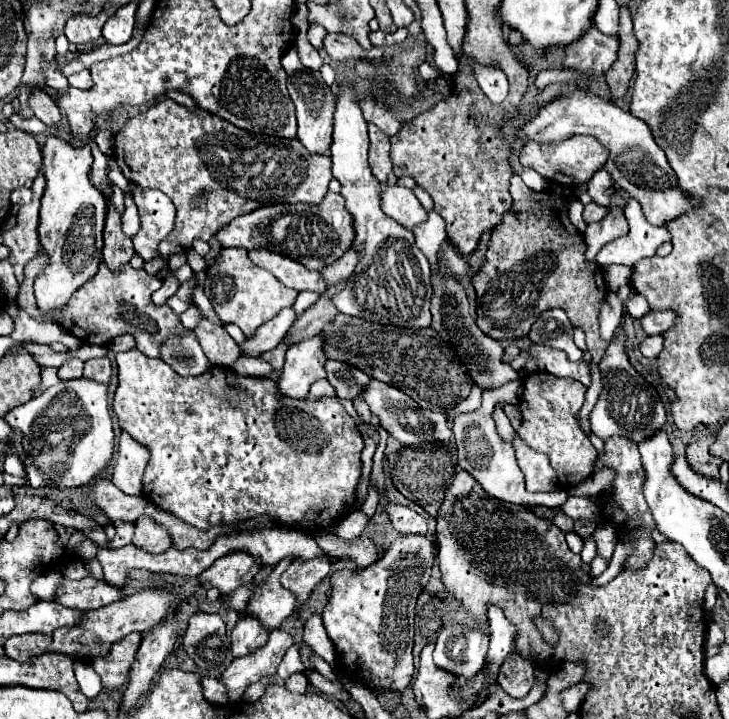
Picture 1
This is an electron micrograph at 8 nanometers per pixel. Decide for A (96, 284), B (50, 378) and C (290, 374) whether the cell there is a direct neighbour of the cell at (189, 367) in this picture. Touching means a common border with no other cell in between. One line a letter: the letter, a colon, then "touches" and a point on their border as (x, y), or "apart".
A: touches (168, 338)
B: apart
C: apart

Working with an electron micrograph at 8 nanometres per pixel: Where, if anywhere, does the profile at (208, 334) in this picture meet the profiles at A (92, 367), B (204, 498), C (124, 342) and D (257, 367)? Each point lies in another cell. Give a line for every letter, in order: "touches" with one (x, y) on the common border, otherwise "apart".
A: apart
B: touches (221, 365)
C: apart
D: touches (234, 360)

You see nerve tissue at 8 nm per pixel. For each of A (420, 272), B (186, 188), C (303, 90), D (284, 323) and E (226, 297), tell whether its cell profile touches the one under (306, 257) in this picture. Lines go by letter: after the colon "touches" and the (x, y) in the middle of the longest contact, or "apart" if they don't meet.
A: touches (351, 216)
B: touches (269, 205)
C: apart
D: apart
E: touches (236, 247)

